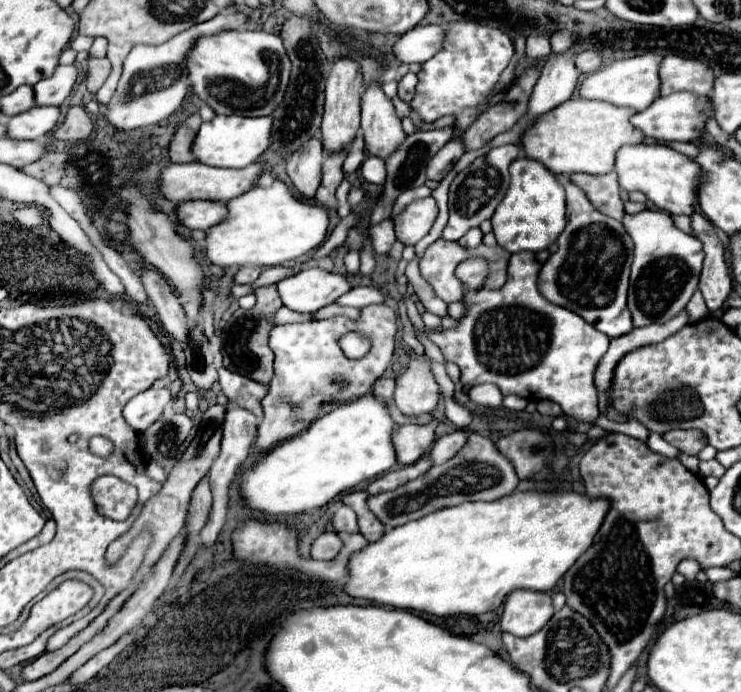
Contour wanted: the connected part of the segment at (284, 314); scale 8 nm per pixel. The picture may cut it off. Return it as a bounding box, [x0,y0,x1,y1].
[270,306,312,326]

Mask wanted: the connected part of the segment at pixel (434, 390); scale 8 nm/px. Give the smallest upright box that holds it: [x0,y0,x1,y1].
[394,358,440,416]

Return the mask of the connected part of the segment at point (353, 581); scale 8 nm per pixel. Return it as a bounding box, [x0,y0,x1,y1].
[344,492,608,616]

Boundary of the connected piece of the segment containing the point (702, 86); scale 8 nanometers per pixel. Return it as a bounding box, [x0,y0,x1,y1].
[660,56,716,96]

